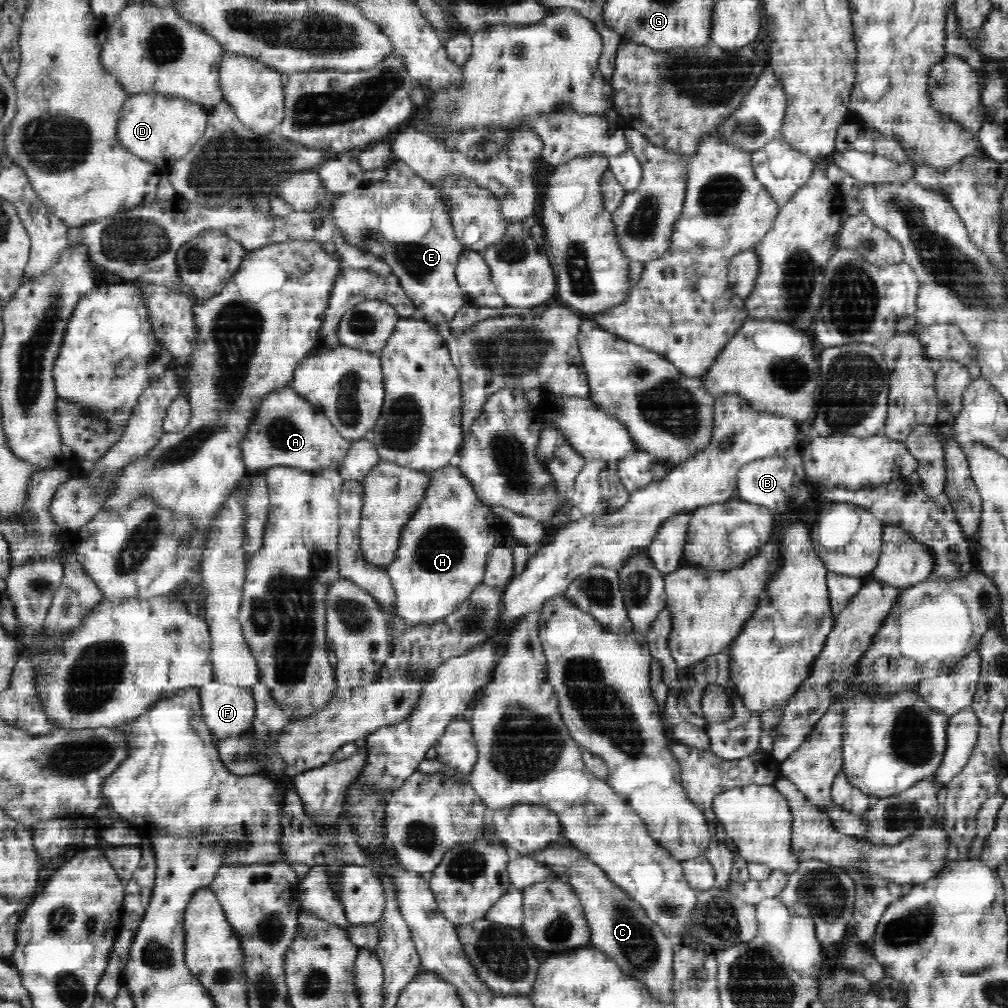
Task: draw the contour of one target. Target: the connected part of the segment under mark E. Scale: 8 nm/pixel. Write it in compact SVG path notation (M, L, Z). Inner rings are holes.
M394 156L383 166L386 171L384 180L363 182L356 190L341 194L336 197L332 191L324 187L320 181L319 172L298 171L292 175L278 176L276 178L276 190L278 198L282 198L294 211L312 213L319 212L319 217L330 222L335 228L341 230L345 242L365 253L374 254L390 265L392 275L399 280L404 292L413 300L413 304L423 316L424 320L434 326L443 326L452 321L452 318L466 304L462 289L458 284L455 268L464 246L455 237L451 216L448 214L443 194L432 189L426 181L410 169L410 167Z

